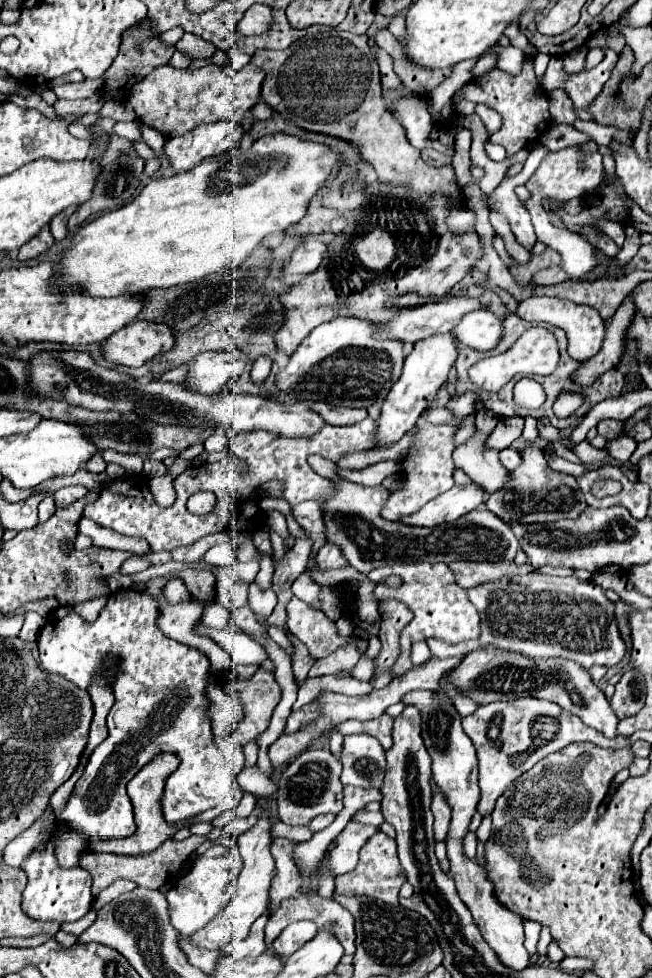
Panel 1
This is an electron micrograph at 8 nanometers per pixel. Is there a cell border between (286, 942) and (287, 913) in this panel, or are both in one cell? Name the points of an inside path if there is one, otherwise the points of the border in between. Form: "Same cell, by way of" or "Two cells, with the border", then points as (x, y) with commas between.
Two cells, with the border (268, 946), (275, 942), (281, 931), (284, 931), (291, 923), (296, 923), (297, 921), (307, 920), (315, 922), (318, 931)

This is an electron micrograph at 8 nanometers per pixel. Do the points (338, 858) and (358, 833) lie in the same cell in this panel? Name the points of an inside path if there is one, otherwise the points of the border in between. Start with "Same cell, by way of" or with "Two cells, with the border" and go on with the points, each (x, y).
Same cell, by way of (346, 844)

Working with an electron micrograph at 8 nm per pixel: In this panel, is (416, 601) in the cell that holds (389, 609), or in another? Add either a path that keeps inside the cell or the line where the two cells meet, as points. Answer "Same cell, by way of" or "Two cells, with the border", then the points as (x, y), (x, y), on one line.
Two cells, with the border (379, 603), (386, 598), (393, 598), (403, 602), (414, 613), (414, 619), (400, 634), (400, 657), (393, 667), (396, 676)

